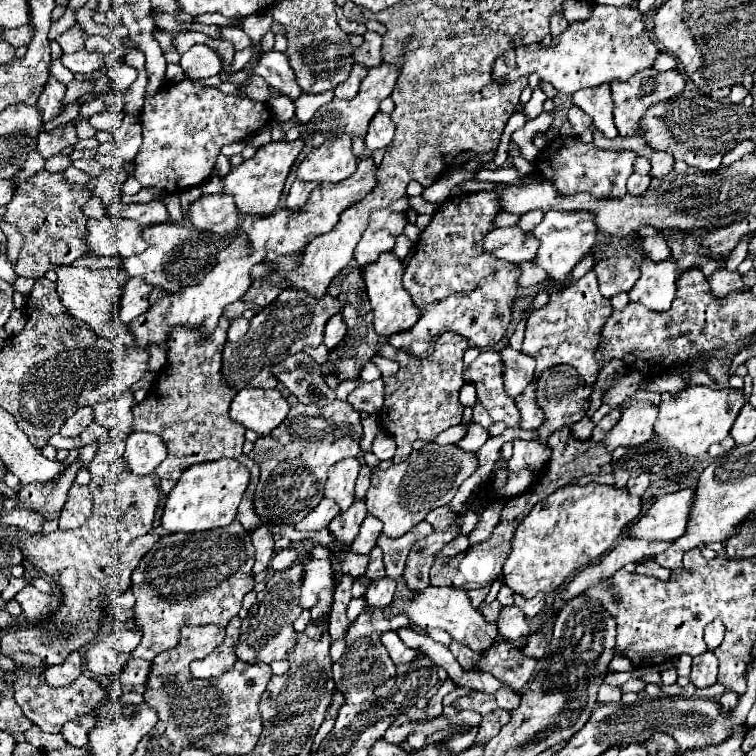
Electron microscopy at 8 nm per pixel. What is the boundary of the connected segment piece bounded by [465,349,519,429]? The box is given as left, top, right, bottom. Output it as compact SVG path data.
M487 349L465 369L465 381L473 381L477 397L493 421L503 421L507 427L519 429L519 411L515 401L503 389L503 369L497 351Z

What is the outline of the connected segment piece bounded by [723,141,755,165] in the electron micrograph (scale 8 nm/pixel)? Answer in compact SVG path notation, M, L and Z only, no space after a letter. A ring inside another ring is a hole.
M741 141L737 143L725 157L723 157L723 165L731 165L735 161L739 161L743 155L747 155L749 151L755 151L755 143L753 141Z

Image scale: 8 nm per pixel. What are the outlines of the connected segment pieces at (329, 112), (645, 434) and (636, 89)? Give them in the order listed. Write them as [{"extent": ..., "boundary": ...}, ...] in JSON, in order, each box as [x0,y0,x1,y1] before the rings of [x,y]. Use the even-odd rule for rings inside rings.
[{"extent":[301,65,397,157],"boundary":[[[381,65],[377,69],[369,69],[365,81],[361,81],[359,93],[353,99],[333,97],[333,101],[327,103],[327,107],[321,107],[309,123],[301,125],[301,137],[305,141],[311,141],[313,149],[317,149],[321,143],[325,143],[329,139],[337,139],[339,135],[349,135],[351,133],[353,153],[355,153],[355,157],[361,157],[363,151],[365,151],[363,137],[367,133],[367,125],[373,119],[373,115],[379,111],[379,103],[385,97],[391,95],[391,91],[395,87],[395,81],[397,81],[397,67],[393,67],[393,65]]]},{"extent":[603,403,657,451],"boundary":[[[637,403],[623,409],[619,423],[605,435],[603,445],[607,451],[617,447],[639,447],[653,437],[653,423],[657,419],[657,407],[651,403]]]},{"extent":[611,69,685,135],"boundary":[[[643,69],[637,75],[633,75],[629,81],[613,81],[611,83],[613,101],[615,101],[613,117],[615,117],[615,125],[617,125],[619,133],[621,135],[635,135],[637,125],[639,125],[639,117],[645,113],[645,109],[649,109],[657,101],[665,101],[665,99],[679,95],[683,89],[685,89],[685,77],[677,69],[669,69],[669,71]]]}]

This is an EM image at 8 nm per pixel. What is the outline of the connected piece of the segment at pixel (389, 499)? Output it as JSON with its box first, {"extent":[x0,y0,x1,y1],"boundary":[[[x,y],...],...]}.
{"extent":[367,443,479,537],"boundary":[[[427,443],[425,449],[413,451],[407,461],[391,465],[389,469],[375,469],[371,475],[371,487],[367,491],[367,511],[383,521],[383,533],[387,537],[401,537],[425,515],[437,507],[447,505],[457,493],[459,485],[471,477],[479,467],[477,455],[467,453],[457,445]]]}

